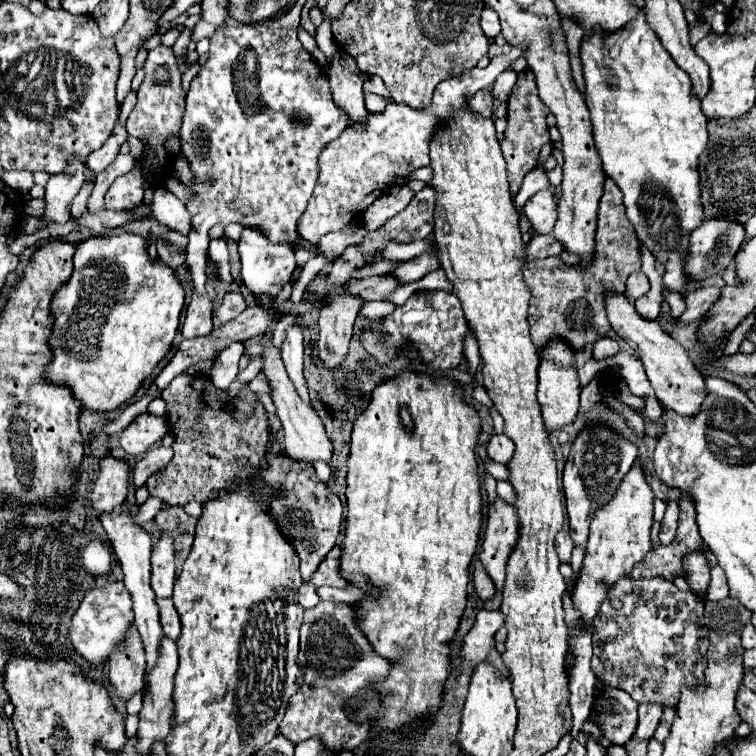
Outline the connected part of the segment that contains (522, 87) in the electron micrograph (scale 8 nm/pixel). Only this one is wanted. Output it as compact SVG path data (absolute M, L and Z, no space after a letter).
M524 70L518 74L518 82L510 92L508 98L508 126L504 132L504 140L500 142L502 146L502 154L506 160L506 168L508 168L508 182L510 182L510 192L512 196L516 196L524 176L536 168L536 156L542 148L542 144L550 142L550 134L548 134L548 124L546 124L546 116L550 114L550 110L544 106L544 102L538 96L538 88L536 88L536 80L534 80L534 72L532 70Z

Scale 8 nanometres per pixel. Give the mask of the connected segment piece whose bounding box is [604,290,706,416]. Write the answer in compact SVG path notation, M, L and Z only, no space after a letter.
M606 290L604 292L604 302L606 302L606 314L608 314L612 330L620 338L624 338L630 344L632 350L638 352L640 360L644 362L646 376L648 376L648 380L650 380L660 404L664 408L672 408L674 412L680 412L682 416L694 416L700 410L700 404L702 404L702 400L706 396L706 388L704 388L702 374L698 372L694 362L688 358L686 350L672 336L668 336L660 328L658 322L644 320L636 312L634 304L630 304L624 294Z

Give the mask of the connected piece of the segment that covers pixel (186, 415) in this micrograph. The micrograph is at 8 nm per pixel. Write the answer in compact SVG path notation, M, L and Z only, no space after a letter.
M178 376L166 390L162 390L160 396L166 402L166 420L174 434L174 456L160 472L148 478L146 488L152 496L170 506L184 506L192 500L202 504L206 498L214 498L218 490L226 488L234 478L244 478L260 466L270 434L268 414L248 384L244 384L236 396L254 408L254 412L244 420L236 420L230 414L226 390L214 388L212 384L208 386L208 380L204 376Z

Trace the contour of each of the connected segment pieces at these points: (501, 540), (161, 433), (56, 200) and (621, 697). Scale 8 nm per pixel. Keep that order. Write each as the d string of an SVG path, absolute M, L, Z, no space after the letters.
M500 498L488 512L488 526L482 540L480 562L496 584L496 590L504 588L506 564L520 540L520 518L518 510Z
M146 412L146 414L136 416L132 420L132 424L122 430L120 446L124 448L126 454L138 456L138 454L148 452L156 444L160 444L160 440L166 436L166 432L168 432L166 420L162 416L154 416L154 414Z
M72 160L72 168L68 168L68 172L50 176L50 180L46 184L46 196L44 196L46 210L42 216L42 220L46 224L42 220L38 220L38 224L32 228L32 234L44 230L50 224L66 224L72 218L70 204L84 184L84 170L86 170L86 164Z
M604 686L592 706L592 722L612 744L624 746L638 724L638 704L622 690Z

